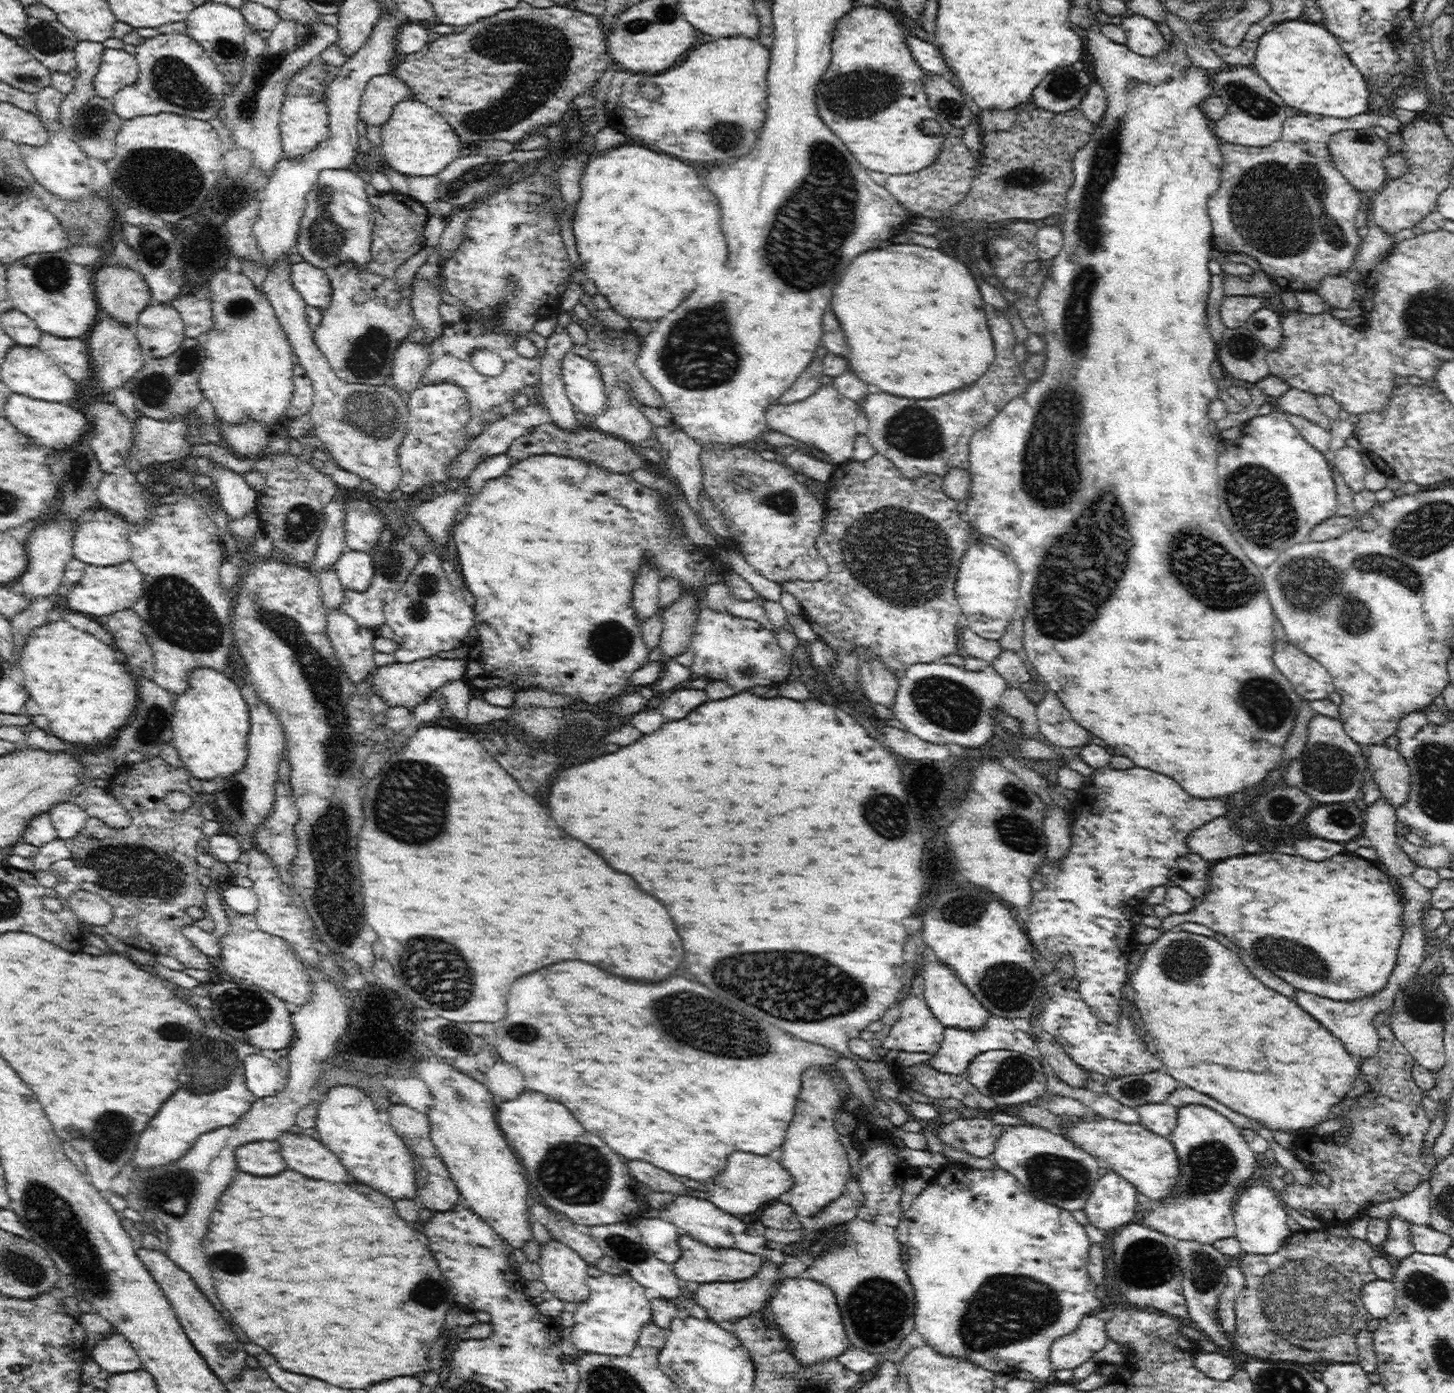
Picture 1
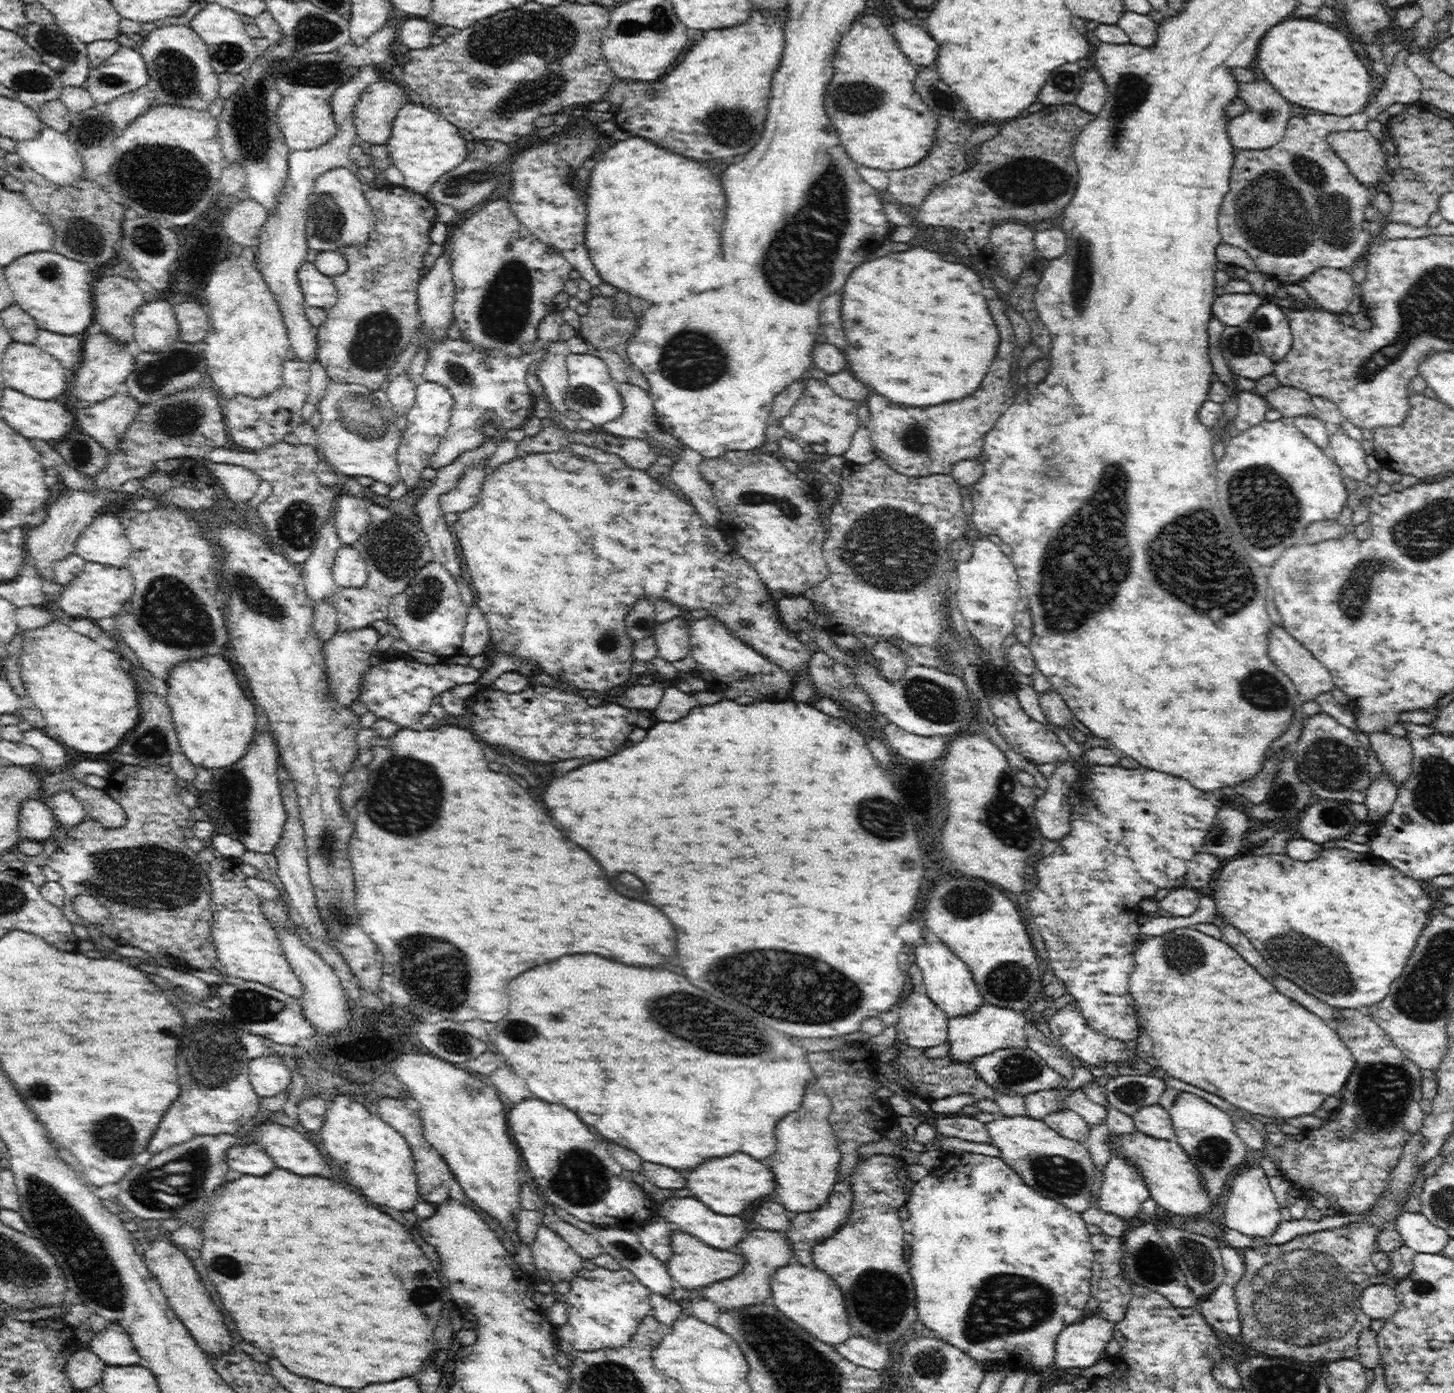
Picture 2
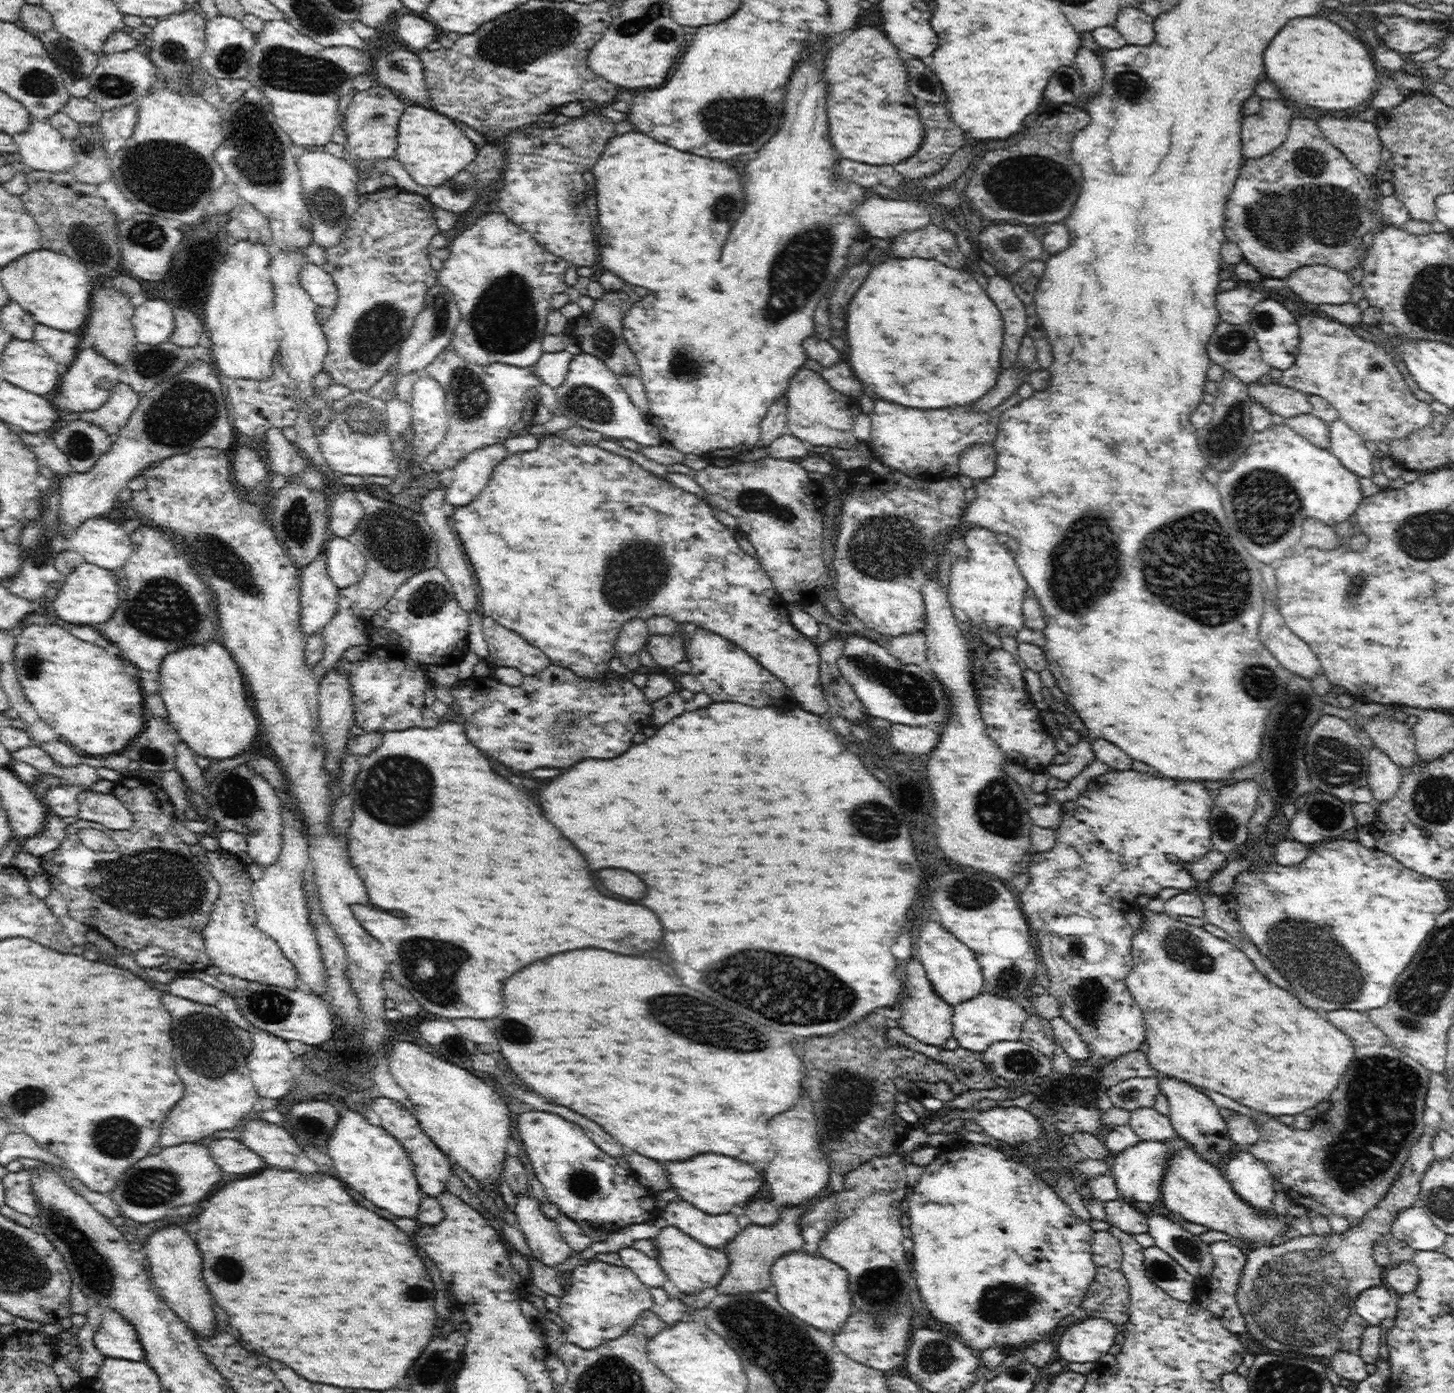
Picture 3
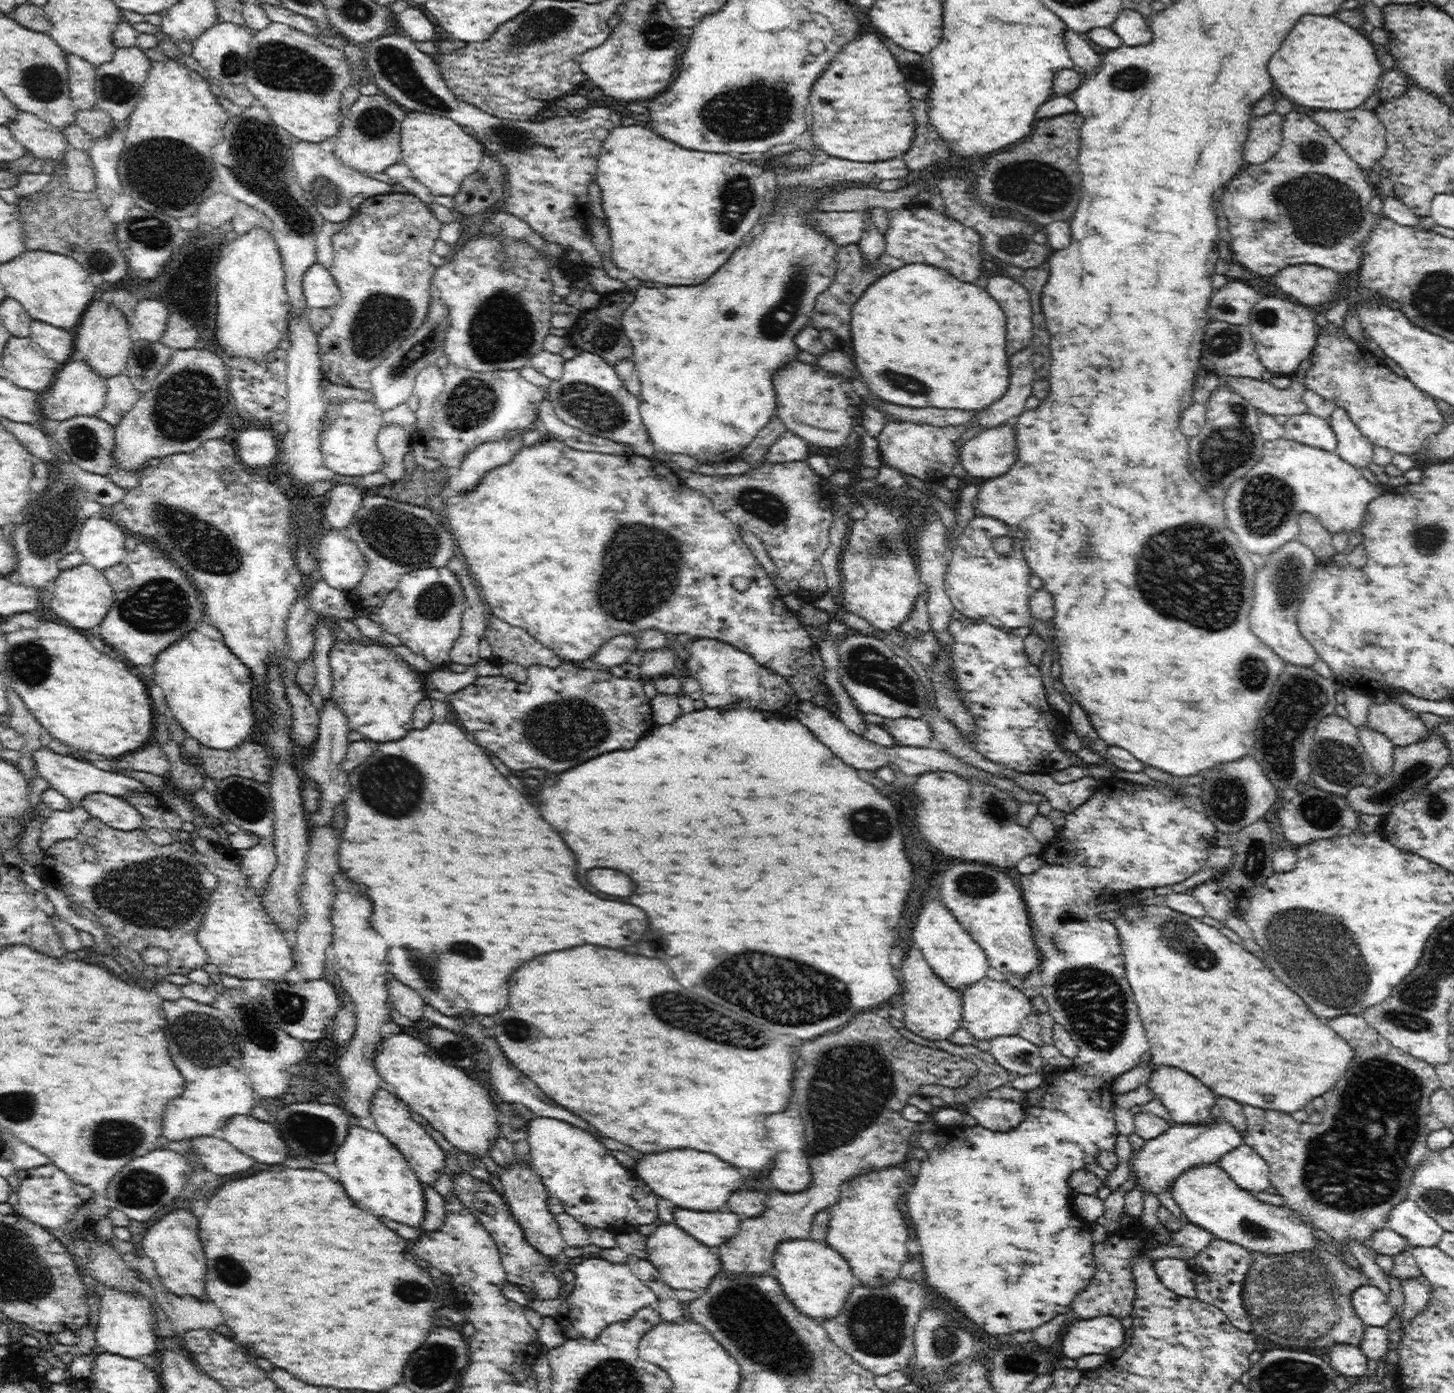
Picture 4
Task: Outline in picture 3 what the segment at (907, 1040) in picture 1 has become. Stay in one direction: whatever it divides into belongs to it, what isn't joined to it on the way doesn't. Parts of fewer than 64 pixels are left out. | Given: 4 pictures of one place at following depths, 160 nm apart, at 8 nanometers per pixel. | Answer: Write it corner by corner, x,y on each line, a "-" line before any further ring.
912,958
908,962
906,970
906,982
904,986
908,988
908,995
901,1005
901,1016
897,1020
899,1027
906,1034
913,1036
916,1040
927,1045
939,1046
952,1038
952,1014
953,1007
934,993
934,987
930,984
926,969
922,966
919,958

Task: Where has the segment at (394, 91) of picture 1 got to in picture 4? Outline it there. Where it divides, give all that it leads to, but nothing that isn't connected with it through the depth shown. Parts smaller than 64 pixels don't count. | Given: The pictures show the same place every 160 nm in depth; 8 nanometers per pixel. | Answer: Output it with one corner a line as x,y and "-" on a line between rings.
379,93
377,95
360,95
360,98
350,106
347,115
340,120
339,131
329,145
337,157
348,166
360,172
381,172
388,166
401,162
401,124
408,110
396,101

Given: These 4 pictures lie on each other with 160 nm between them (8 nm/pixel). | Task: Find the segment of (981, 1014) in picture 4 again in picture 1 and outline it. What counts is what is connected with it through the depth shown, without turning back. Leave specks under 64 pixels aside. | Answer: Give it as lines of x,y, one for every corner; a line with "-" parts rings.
990,1015
987,1023
978,1030
970,1031
960,1027
947,1027
942,1044
927,1061
930,1067
942,1073
959,1075
965,1073
972,1058
986,1050
1014,1050
1038,1058
1041,1054
1037,1049
1035,1038
1032,1035
1022,1032
1016,1028
1011,1018
996,1017

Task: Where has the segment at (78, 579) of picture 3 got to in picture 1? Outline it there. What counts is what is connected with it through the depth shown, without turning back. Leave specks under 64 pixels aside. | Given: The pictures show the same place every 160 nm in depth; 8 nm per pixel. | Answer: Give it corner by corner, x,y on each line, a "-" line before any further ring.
130,560
112,566
86,565
82,578
72,590
64,591
68,606
86,616
106,616
118,610
132,609
138,602
143,589
143,576
138,567

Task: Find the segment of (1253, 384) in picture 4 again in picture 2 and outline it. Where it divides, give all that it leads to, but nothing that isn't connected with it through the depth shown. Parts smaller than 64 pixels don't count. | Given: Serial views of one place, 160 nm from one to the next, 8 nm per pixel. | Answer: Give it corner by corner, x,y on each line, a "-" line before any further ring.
1280,385
1274,390
1270,389
1264,397
1270,408
1278,410
1282,417
1317,416
1311,394
1299,388

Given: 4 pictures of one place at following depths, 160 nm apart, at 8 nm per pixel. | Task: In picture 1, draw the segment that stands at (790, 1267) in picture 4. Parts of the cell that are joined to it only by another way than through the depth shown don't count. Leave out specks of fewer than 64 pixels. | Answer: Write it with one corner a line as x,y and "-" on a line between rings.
804,1276
788,1277
777,1286
778,1290
770,1300
770,1306
774,1310
772,1320
782,1330
782,1336
788,1338
792,1355
802,1365
813,1365
818,1361
837,1358
851,1346
840,1318
836,1295
830,1286

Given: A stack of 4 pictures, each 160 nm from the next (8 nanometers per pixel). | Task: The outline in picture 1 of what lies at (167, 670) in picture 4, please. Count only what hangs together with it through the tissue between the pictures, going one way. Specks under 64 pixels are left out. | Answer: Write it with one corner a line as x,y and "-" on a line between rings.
198,668
190,672
185,691
174,697
172,719
172,743
184,766
201,781
226,778
241,771
248,752
250,715
239,682
222,671

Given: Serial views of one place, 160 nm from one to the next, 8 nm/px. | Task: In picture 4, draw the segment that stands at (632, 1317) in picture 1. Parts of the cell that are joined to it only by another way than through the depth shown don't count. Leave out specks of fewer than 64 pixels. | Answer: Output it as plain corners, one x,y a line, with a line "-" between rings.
586,1256
572,1263
575,1280
564,1293
557,1320
566,1339
598,1338
613,1322
628,1320
644,1306
655,1306
656,1294
641,1282
627,1264
614,1264
597,1256

